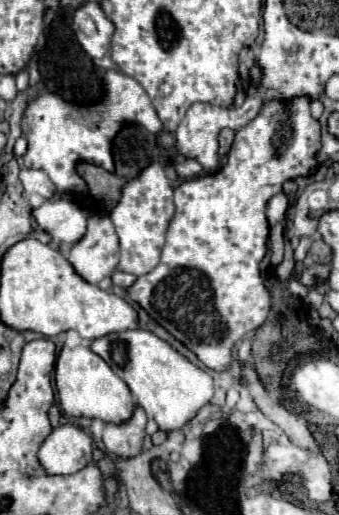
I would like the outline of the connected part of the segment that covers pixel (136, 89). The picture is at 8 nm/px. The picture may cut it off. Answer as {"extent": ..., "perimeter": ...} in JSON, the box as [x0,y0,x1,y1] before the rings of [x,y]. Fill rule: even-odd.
{"extent":[23,72,163,198],"perimeter":[[[105,72],[105,98],[95,106],[75,106],[63,102],[57,94],[43,94],[35,98],[23,116],[23,134],[29,142],[27,154],[23,156],[27,168],[39,168],[49,174],[63,198],[73,198],[77,192],[87,192],[87,184],[75,172],[79,160],[99,164],[107,170],[113,170],[111,158],[111,140],[125,122],[135,122],[145,126],[153,134],[163,132],[163,124],[151,106],[149,96],[139,84],[133,84],[123,94],[123,82],[137,82],[131,76],[121,72]]]}

